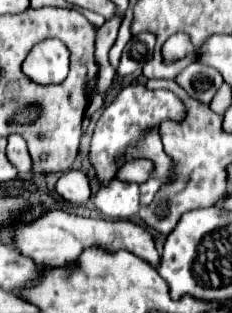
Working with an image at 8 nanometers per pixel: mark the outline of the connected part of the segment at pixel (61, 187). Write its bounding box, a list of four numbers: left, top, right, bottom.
[55,171,91,205]

